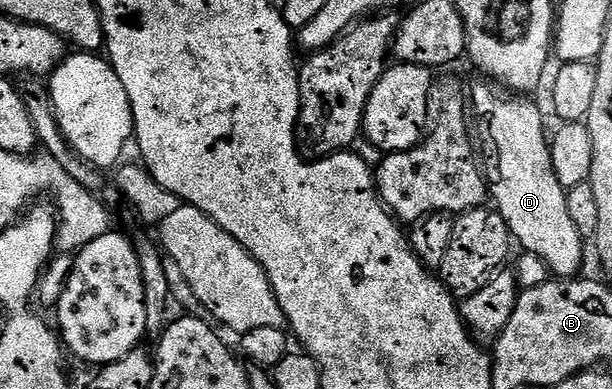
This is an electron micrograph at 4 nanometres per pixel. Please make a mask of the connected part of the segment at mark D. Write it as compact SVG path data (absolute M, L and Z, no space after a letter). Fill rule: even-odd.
M489 80L480 81L473 86L471 106L485 117L493 158L497 161L491 182L492 205L501 213L510 235L524 253L542 258L550 275L561 280L572 278L580 271L577 269L585 258L586 243L567 212L567 191L559 184L551 164L550 139L547 130L545 134L541 110L529 99L532 97L506 90Z

